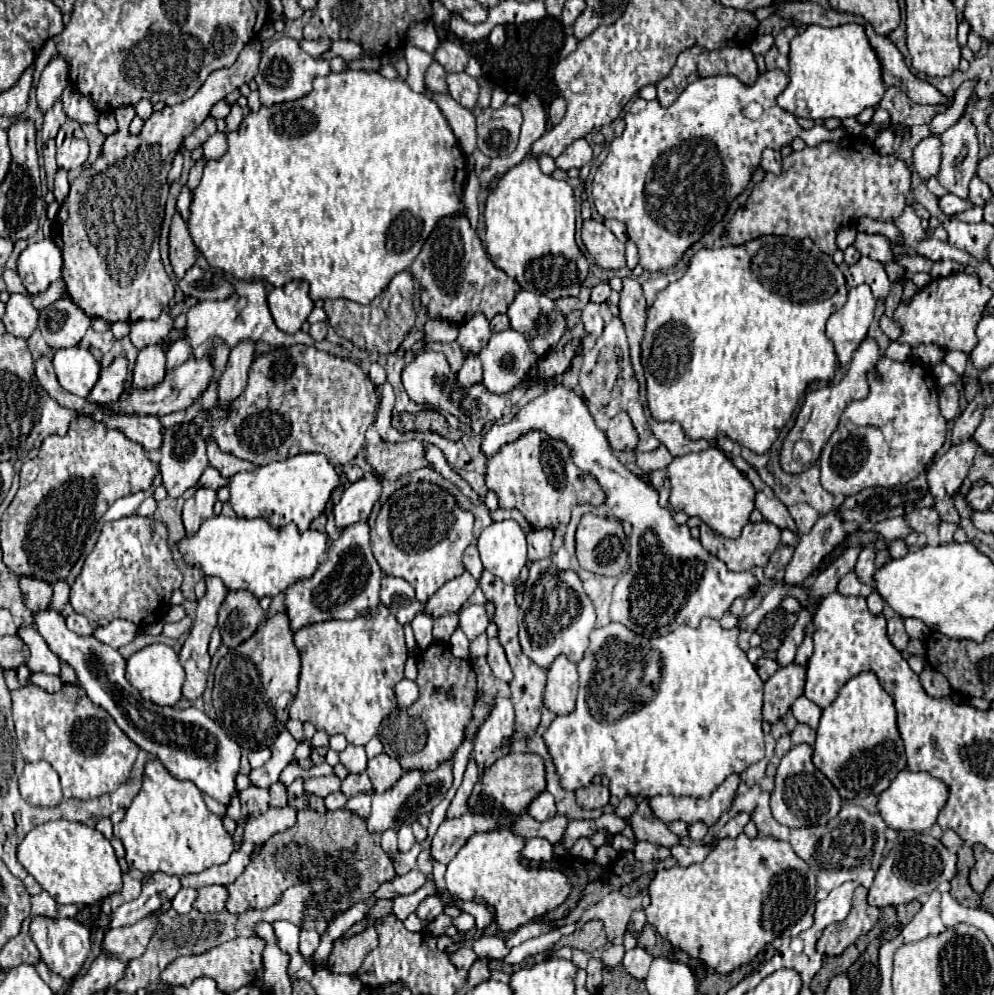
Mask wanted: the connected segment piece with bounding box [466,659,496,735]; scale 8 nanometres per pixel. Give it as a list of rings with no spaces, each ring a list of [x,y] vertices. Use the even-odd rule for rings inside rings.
[[[476,659],[472,661],[472,667],[476,669],[476,675],[478,675],[478,701],[472,709],[472,721],[466,729],[468,735],[474,735],[478,731],[478,727],[482,725],[482,721],[488,717],[492,705],[494,705],[494,699],[496,699],[496,685],[494,685],[494,675],[492,675],[492,669],[488,667],[486,659]]]

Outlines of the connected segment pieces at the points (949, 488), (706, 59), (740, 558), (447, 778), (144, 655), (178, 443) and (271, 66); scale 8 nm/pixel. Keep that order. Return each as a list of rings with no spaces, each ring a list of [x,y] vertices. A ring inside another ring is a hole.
[[[970,437],[960,445],[952,445],[942,457],[936,457],[932,469],[928,471],[928,485],[936,499],[934,509],[940,513],[942,521],[960,523],[960,515],[952,503],[952,493],[966,479],[976,451],[978,443],[974,441],[974,437]]]
[[[694,45],[678,55],[678,61],[676,61],[674,69],[670,71],[670,75],[656,85],[660,105],[664,105],[664,107],[672,105],[676,101],[676,97],[686,89],[688,83],[692,83],[700,77],[712,77],[712,75],[736,75],[742,83],[752,85],[758,79],[758,67],[756,67],[752,51],[746,47],[724,47],[720,51],[708,51],[700,45]]]
[[[768,521],[748,523],[738,539],[728,539],[702,523],[700,541],[712,555],[720,557],[728,569],[748,571],[768,563],[770,555],[780,545],[780,529]]]
[[[452,761],[442,763],[436,771],[406,771],[400,781],[386,793],[372,795],[372,811],[366,819],[366,829],[370,833],[384,833],[388,829],[398,831],[402,825],[410,825],[420,817],[420,813],[430,813],[446,795],[452,785]]]
[[[154,643],[148,645],[140,651],[136,651],[134,655],[130,655],[130,659],[126,661],[126,677],[128,681],[140,691],[140,695],[146,701],[152,701],[156,705],[176,705],[182,697],[182,683],[184,683],[184,669],[178,663],[178,655],[174,653],[172,647],[162,645],[162,643]]]
[[[184,421],[180,425],[174,425],[172,429],[166,429],[162,445],[160,445],[160,455],[162,459],[158,465],[160,465],[164,487],[170,497],[180,497],[186,489],[196,485],[202,471],[208,467],[206,439],[200,435],[200,425],[194,421]]]
[[[282,37],[274,41],[260,59],[260,67],[256,73],[256,83],[258,83],[258,93],[262,105],[276,105],[276,103],[286,103],[286,101],[296,101],[312,91],[312,81],[318,75],[328,75],[330,65],[328,61],[318,61],[310,57],[306,51],[300,49],[296,39]]]

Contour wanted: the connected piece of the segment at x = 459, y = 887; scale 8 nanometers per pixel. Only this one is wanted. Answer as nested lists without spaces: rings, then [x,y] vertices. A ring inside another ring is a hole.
[[[480,795],[480,803],[474,805],[470,811],[474,815],[504,817],[504,823],[492,831],[474,833],[456,853],[456,857],[448,863],[446,887],[456,899],[470,901],[480,897],[488,907],[493,909],[493,921],[502,931],[514,931],[520,925],[526,925],[536,917],[542,917],[546,911],[552,911],[566,901],[572,889],[568,877],[558,869],[542,869],[542,867],[528,865],[522,857],[526,839],[512,831],[512,817],[524,815],[526,811],[510,813],[504,809],[496,809],[494,799],[484,799],[484,795]]]

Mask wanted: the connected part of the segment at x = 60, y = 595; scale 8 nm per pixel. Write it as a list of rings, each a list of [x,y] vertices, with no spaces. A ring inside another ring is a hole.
[[[58,581],[54,585],[54,599],[52,599],[52,609],[56,609],[58,613],[62,613],[62,609],[66,607],[68,603],[68,595],[70,595],[70,587],[62,581]]]

